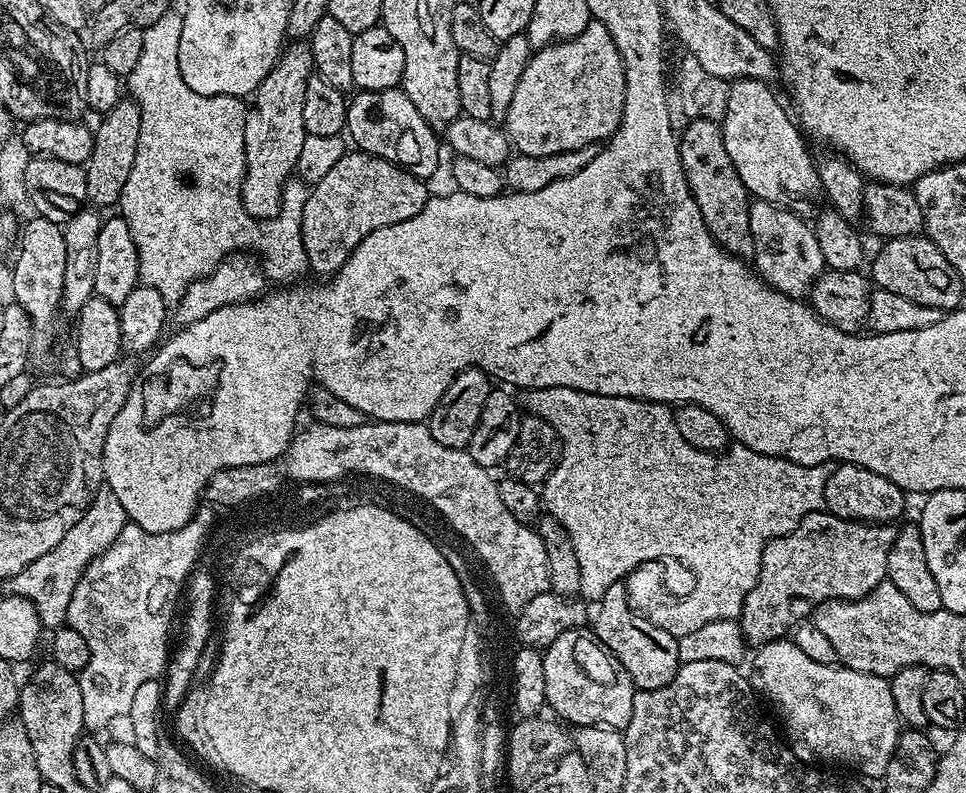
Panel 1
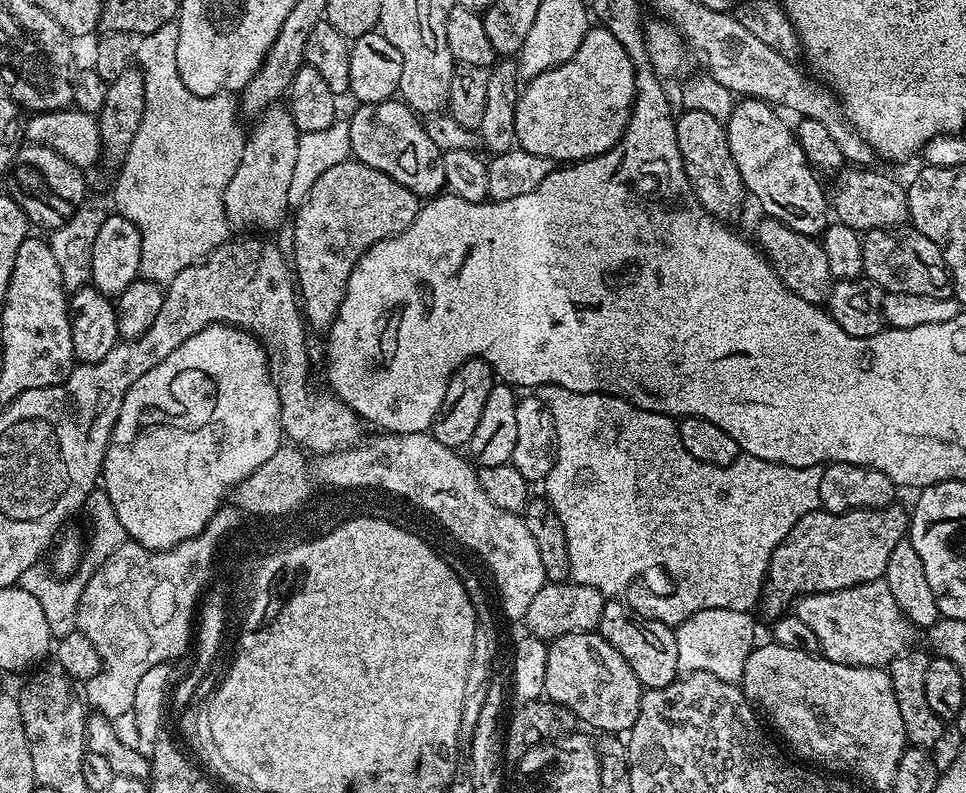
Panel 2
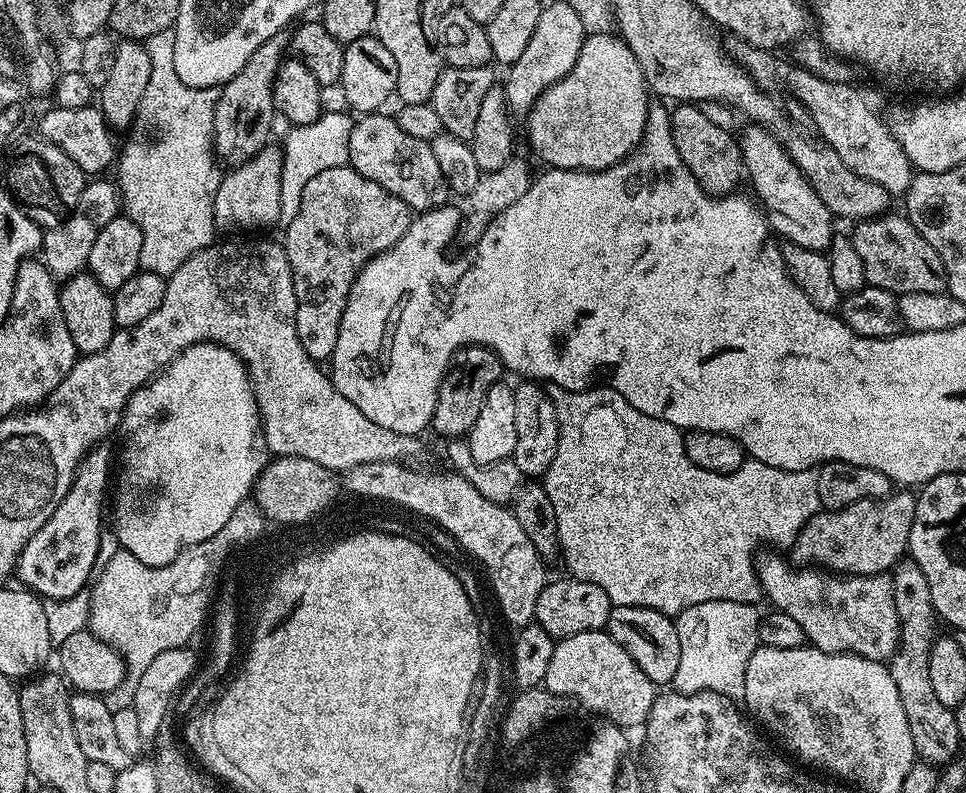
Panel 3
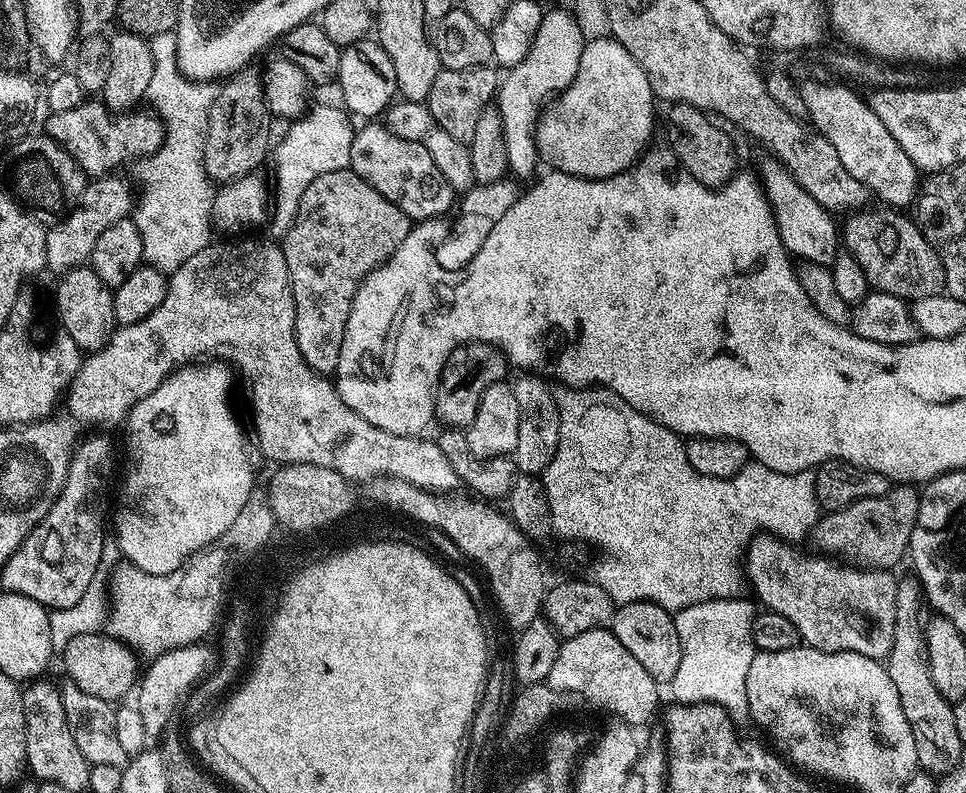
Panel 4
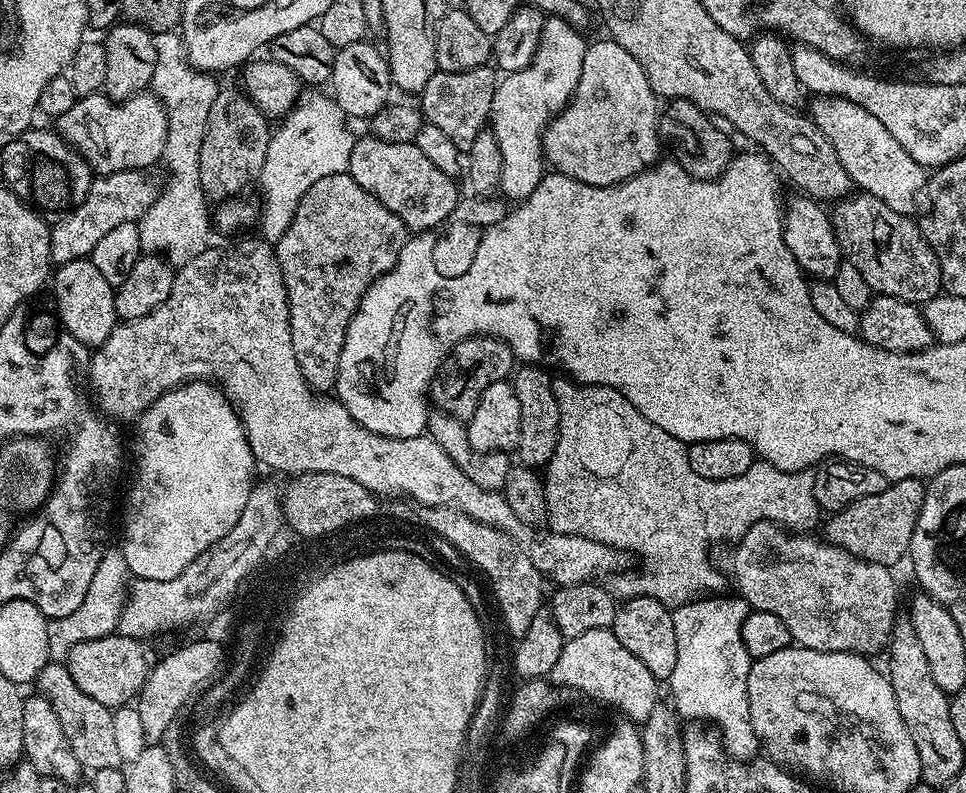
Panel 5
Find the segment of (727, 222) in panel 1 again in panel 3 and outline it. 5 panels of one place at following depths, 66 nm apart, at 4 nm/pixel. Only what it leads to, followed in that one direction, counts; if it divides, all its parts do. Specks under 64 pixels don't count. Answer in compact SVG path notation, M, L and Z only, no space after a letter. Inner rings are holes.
M680 102L671 109L672 137L674 146L678 146L678 154L694 174L701 188L709 196L726 196L737 191L745 175L744 160L740 157L740 145L731 131L722 130L717 123L706 118L703 107L692 102Z

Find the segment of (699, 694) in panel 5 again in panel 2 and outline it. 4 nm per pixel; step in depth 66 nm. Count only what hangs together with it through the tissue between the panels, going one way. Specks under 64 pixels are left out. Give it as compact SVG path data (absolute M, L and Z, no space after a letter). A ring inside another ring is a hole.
M702 610L677 625L675 644L678 646L678 673L705 672L723 680L744 679L746 658L756 646L754 616L736 610Z

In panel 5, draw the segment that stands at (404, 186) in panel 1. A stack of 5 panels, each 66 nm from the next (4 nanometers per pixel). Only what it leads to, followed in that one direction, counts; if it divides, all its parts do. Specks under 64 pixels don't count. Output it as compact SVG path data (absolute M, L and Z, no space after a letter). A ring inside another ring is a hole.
M348 171L330 174L330 178L322 178L320 181L314 182L314 186L310 186L310 190L306 190L302 202L298 202L298 210L294 214L290 226L286 226L286 234L282 234L282 238L274 247L278 258L278 266L282 272L282 282L288 295L288 321L290 322L290 334L292 335L296 361L302 370L304 380L317 393L328 394L335 389L338 362L342 354L346 330L350 326L350 322L354 318L354 314L358 310L368 287L382 274L389 272L394 266L394 262L398 262L398 254L402 254L402 246L408 241L409 235L409 229L404 227L398 216L390 210L386 210L386 206L382 206L382 202L378 202L378 198L374 198L372 194L362 190L362 186L358 186L358 182L354 182L354 178Z

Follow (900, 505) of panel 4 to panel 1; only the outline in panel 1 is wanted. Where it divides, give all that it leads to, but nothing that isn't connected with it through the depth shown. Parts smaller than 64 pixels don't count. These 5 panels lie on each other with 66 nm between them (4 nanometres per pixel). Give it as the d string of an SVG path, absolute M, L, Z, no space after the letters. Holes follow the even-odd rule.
M827 510L806 514L790 534L774 538L762 550L758 582L754 582L754 590L746 594L746 602L738 617L745 641L759 646L783 640L793 628L805 623L819 604L828 600L857 600L870 594L870 590L888 578L886 562L890 562L890 546L894 546L897 531L895 523L863 524L860 520L843 520Z

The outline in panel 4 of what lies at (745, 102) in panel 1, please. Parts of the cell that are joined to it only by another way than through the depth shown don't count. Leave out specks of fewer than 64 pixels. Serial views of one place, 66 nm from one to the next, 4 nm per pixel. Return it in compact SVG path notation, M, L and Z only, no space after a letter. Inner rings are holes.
M783 166L775 167L766 169L764 176L762 172L762 187L772 204L772 213L786 250L797 261L804 260L800 262L805 265L831 266L838 255L836 247L840 248L842 244L838 224L836 226L832 221L835 220L833 213L814 202L814 198L810 198L810 194L798 186L796 179Z

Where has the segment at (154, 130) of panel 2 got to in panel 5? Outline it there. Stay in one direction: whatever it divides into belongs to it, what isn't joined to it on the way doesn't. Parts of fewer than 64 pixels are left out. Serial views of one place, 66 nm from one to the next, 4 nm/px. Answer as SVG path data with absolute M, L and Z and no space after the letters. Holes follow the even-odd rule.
M175 31L157 32L156 61L154 62L154 78L150 88L159 100L163 100L164 109L168 115L168 137L164 160L172 171L172 177L163 185L160 197L146 210L146 214L138 222L140 230L140 246L148 254L165 254L168 262L179 266L190 262L190 258L198 258L202 250L209 247L208 226L210 230L210 201L202 190L200 177L200 155L202 154L202 138L206 134L206 118L210 118L210 106L214 106L214 98L218 91L217 77L210 72L203 72L201 68L188 61L188 51L184 48L183 39Z

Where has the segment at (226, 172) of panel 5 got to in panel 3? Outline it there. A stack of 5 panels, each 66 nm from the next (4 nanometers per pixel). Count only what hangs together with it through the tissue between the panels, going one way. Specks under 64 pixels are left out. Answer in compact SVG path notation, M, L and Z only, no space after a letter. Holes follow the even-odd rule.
M287 31L270 37L242 66L242 70L234 79L220 88L220 97L214 110L214 130L212 131L212 147L214 155L221 165L237 166L258 155L269 145L268 135L272 132L272 116L276 112L272 87L281 64L286 59L290 48L290 36Z

